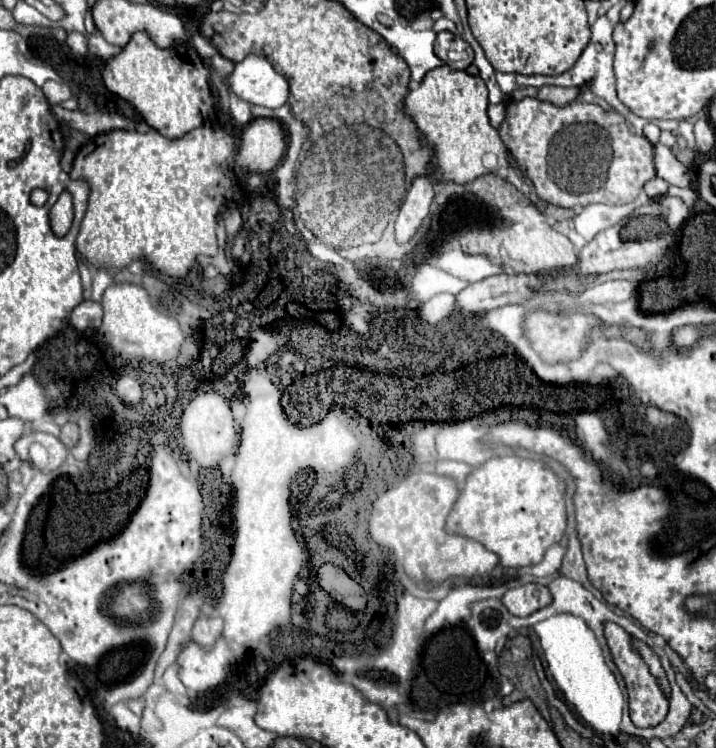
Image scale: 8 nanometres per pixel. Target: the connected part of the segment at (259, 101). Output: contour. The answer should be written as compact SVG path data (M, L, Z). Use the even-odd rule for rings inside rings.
M248 55L244 61L236 63L232 75L228 77L230 91L246 99L252 105L282 107L288 101L290 87L284 75L280 75L266 57Z

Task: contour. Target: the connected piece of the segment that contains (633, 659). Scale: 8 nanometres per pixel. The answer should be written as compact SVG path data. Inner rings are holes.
M606 623L606 639L608 639L612 659L618 665L618 669L626 681L628 699L630 699L630 717L632 717L634 725L636 727L658 725L668 713L668 697L662 693L662 689L658 689L658 679L650 673L650 669L646 669L646 663L642 661L642 657L638 657L638 653L634 653L634 645L630 645L630 635L622 627L618 627L616 623Z

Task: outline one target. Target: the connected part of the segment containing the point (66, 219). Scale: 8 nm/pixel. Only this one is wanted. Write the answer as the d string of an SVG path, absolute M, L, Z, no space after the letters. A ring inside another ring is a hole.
M64 191L50 209L50 224L52 231L58 236L64 236L70 229L73 220L72 197Z

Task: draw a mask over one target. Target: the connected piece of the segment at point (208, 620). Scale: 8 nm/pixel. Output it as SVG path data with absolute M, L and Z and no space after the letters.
M202 615L194 623L194 629L192 629L194 641L200 643L202 647L210 647L220 633L222 633L222 619L218 619L218 617L206 617L206 615Z

